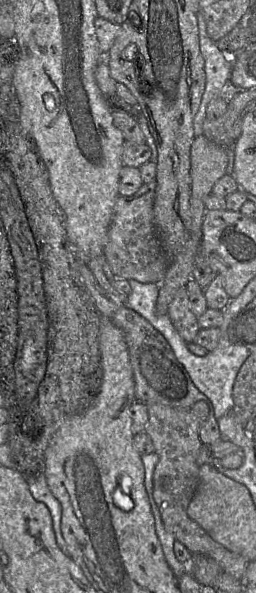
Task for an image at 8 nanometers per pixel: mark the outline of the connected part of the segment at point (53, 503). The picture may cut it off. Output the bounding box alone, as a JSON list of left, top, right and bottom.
[27,475,68,556]

